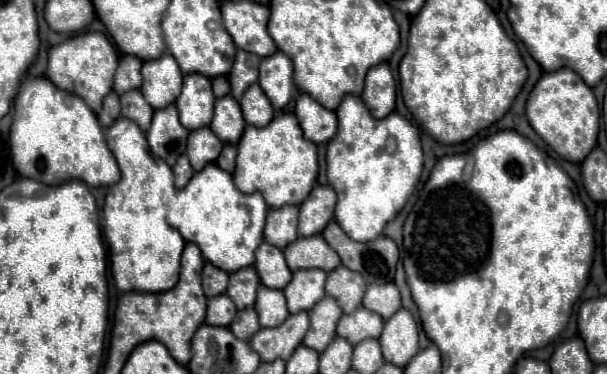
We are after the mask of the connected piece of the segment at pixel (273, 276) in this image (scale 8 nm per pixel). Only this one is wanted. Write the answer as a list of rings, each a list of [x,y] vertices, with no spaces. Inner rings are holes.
[[[266,241],[256,251],[254,269],[258,271],[258,277],[260,277],[262,285],[266,285],[266,287],[284,289],[286,283],[290,283],[292,271],[286,267],[282,249],[278,249]]]

